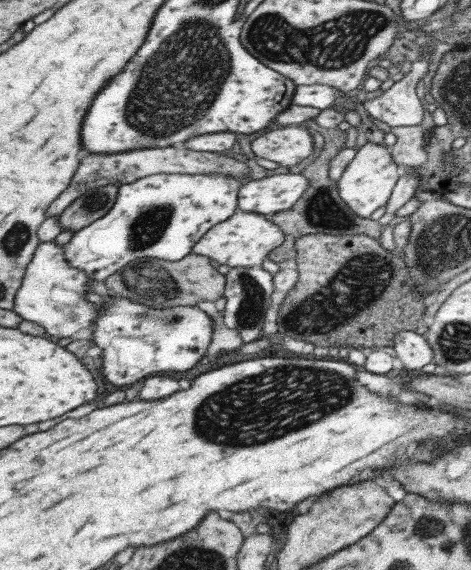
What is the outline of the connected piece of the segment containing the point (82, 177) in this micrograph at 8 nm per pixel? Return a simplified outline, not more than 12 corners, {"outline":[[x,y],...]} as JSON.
{"outline":[[185,146],[83,153],[47,207],[58,216],[85,190],[153,174],[241,178],[244,159]]}

